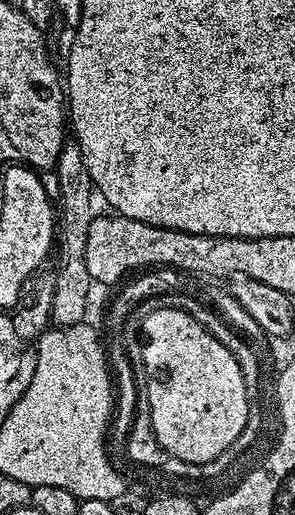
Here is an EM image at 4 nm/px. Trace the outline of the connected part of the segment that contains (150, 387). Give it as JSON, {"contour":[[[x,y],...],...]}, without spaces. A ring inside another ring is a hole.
{"contour":[[[178,309],[151,311],[140,322],[151,423],[170,458],[203,464],[237,441],[248,421],[250,390],[235,355],[191,315]]]}

